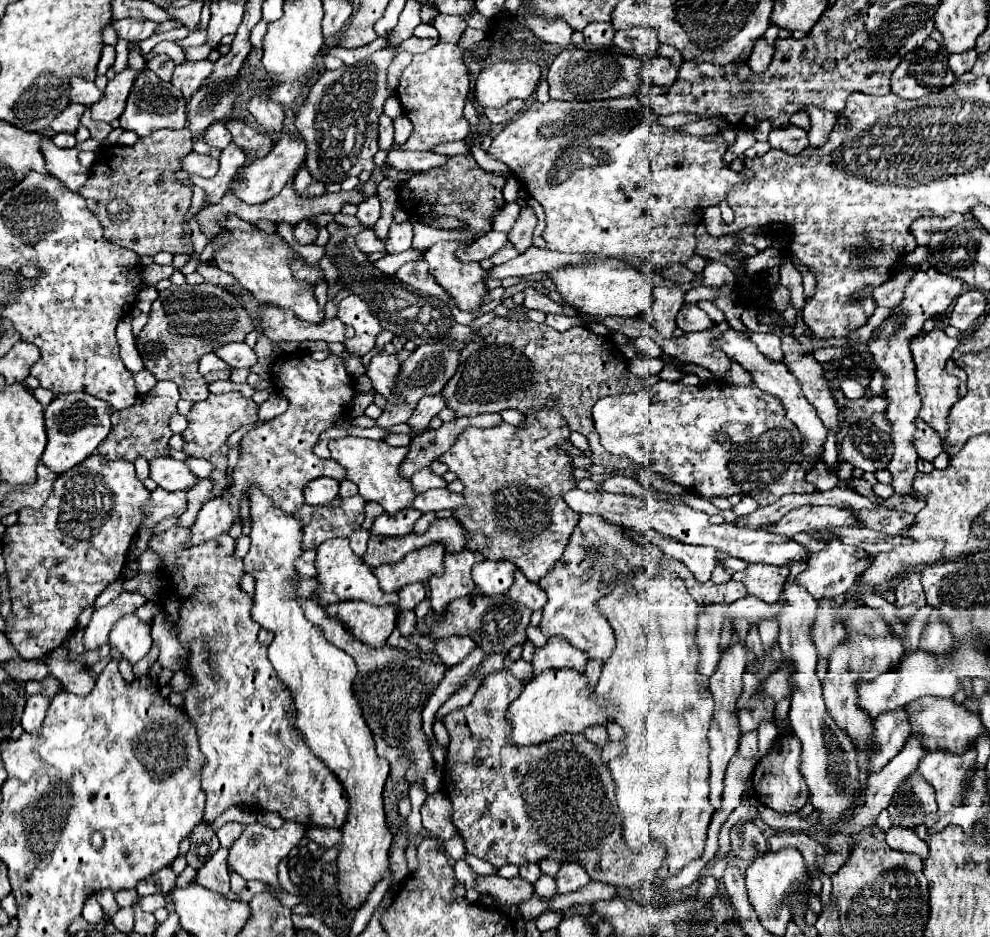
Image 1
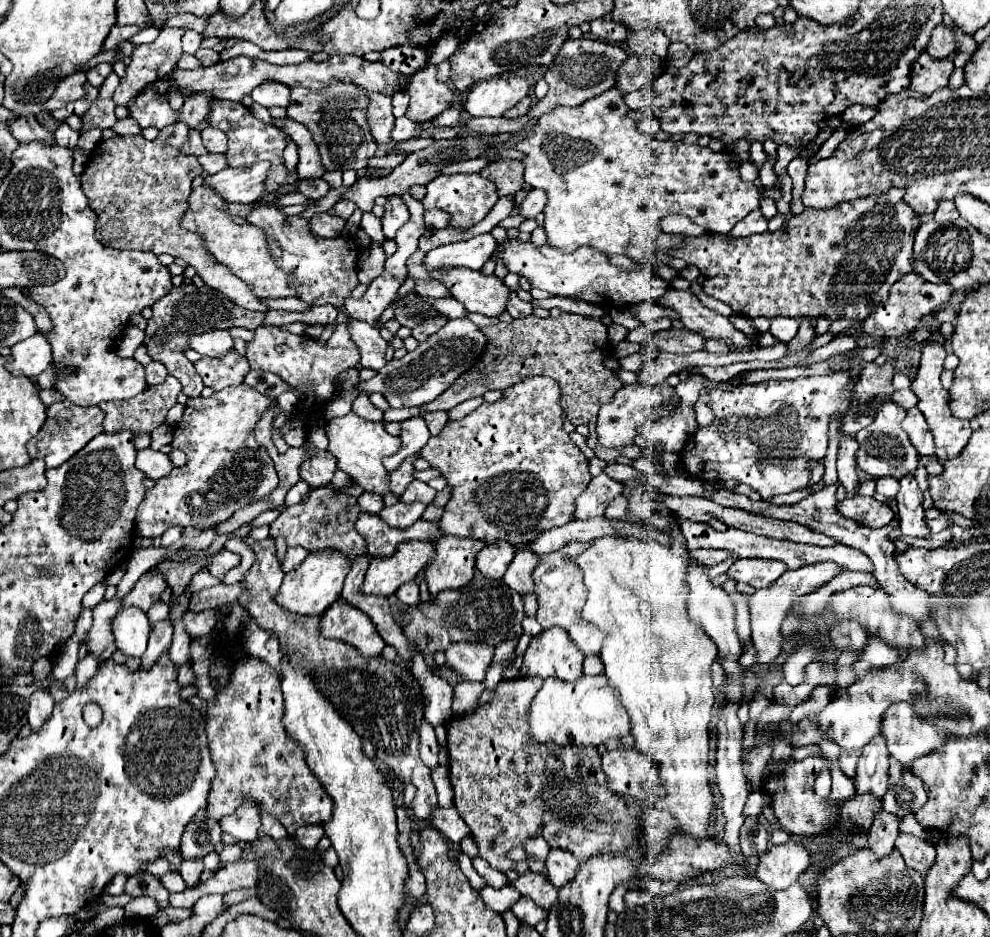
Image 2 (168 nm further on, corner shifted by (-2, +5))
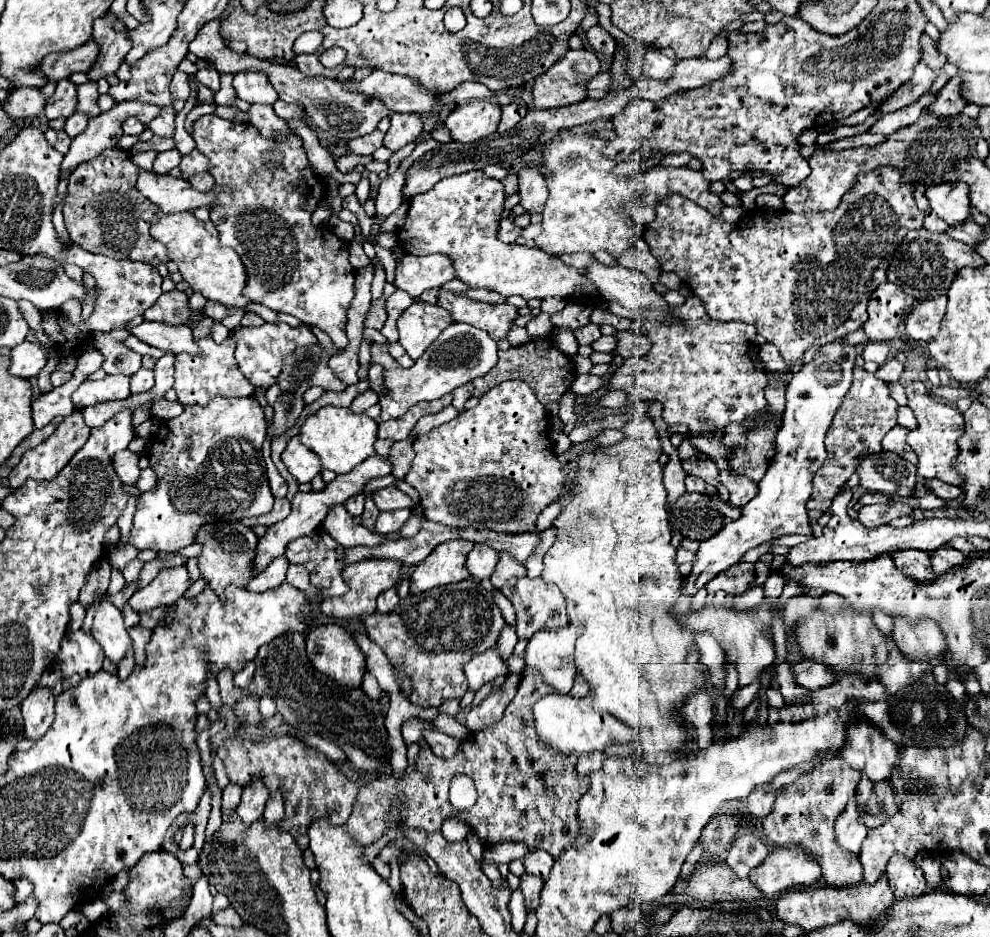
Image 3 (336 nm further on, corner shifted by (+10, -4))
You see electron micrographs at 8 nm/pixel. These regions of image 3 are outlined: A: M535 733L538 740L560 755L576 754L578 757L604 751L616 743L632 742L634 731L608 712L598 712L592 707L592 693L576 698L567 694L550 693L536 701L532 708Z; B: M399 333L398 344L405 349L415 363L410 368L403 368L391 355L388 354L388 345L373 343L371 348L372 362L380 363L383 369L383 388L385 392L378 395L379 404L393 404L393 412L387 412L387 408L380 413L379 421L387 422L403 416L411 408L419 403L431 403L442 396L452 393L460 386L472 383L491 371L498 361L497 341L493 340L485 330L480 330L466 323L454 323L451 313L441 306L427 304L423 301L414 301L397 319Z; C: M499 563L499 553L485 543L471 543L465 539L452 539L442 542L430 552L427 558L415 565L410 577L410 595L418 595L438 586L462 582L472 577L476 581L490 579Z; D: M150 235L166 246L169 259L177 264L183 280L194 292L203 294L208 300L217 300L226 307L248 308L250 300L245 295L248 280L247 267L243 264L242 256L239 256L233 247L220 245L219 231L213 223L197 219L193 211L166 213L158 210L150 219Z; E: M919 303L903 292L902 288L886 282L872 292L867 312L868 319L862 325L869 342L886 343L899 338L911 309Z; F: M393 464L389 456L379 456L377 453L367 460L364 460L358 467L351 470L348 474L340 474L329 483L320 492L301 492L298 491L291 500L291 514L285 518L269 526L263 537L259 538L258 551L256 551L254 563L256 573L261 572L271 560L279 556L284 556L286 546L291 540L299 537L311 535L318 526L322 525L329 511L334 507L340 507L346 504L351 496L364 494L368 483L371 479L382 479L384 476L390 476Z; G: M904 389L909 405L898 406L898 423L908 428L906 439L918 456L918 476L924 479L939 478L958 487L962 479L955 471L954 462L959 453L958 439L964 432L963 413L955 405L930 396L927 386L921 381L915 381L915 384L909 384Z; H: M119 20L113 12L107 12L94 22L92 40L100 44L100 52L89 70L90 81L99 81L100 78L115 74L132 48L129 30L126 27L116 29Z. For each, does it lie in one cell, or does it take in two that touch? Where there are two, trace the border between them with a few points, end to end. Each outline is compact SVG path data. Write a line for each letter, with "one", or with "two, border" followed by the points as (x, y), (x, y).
A: one
B: two, border (453, 323), (451, 322), (447, 325), (418, 358), (414, 360)
C: two, border (474, 543), (466, 555), (465, 561), (465, 567), (470, 576)
D: one
E: one
F: one
G: two, border (907, 405), (910, 407), (915, 418), (915, 426), (908, 430)
H: one

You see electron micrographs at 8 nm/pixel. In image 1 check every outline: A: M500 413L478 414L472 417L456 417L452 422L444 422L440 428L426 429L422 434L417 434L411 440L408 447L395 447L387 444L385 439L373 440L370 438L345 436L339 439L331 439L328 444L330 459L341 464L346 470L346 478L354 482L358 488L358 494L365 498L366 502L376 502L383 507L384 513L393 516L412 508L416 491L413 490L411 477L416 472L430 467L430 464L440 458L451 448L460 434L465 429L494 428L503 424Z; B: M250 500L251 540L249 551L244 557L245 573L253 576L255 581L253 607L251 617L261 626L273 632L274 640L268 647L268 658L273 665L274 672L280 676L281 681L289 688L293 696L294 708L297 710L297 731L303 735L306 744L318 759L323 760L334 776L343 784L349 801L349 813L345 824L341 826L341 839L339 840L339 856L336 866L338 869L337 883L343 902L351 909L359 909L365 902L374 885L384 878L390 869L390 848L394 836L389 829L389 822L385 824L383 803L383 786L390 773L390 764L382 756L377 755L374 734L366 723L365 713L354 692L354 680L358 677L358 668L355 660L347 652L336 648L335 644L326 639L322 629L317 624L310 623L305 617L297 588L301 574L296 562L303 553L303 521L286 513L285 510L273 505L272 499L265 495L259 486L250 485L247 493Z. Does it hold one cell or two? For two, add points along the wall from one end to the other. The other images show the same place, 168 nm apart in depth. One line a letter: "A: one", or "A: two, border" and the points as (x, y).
A: two, border (408, 446), (408, 451), (399, 466), (399, 472), (402, 476), (410, 479)
B: one

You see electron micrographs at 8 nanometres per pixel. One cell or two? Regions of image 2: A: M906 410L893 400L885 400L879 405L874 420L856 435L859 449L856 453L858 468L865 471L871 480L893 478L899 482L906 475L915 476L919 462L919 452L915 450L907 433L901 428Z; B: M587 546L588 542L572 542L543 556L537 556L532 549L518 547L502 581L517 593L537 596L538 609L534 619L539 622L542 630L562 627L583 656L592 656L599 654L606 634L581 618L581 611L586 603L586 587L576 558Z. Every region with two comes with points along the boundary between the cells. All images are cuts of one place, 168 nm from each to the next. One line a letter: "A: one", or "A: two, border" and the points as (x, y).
A: one
B: two, border (540, 556), (531, 572), (534, 593)

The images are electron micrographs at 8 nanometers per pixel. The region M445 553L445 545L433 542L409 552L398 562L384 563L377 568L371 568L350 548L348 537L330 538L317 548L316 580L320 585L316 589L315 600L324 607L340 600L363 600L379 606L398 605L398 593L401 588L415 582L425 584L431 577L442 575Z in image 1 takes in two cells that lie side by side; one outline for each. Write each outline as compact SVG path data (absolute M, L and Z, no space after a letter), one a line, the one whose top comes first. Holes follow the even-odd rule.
M348 537L330 538L317 548L316 580L320 583L315 592L315 600L327 607L340 600L363 600L373 605L399 603L398 593L382 592L374 568L367 566L361 556L350 548Z
M433 542L417 548L413 552L409 552L403 559L398 560L398 562L384 563L377 566L377 568L374 568L374 575L379 579L381 591L386 593L399 593L399 590L407 586L407 584L413 584L415 582L425 584L428 583L431 577L441 576L442 572L444 572L445 553L445 545Z

